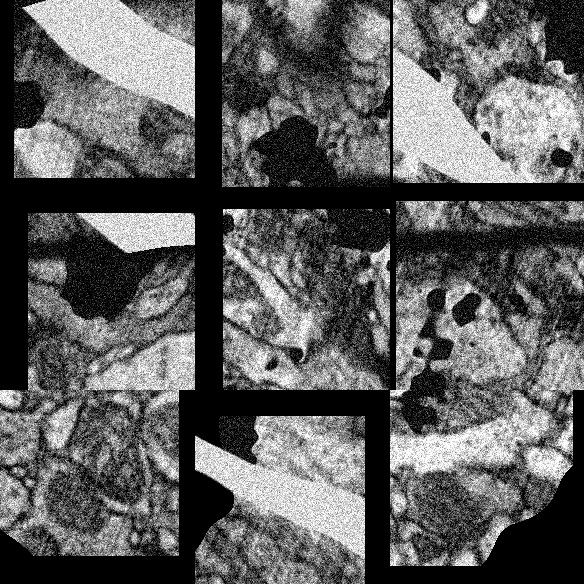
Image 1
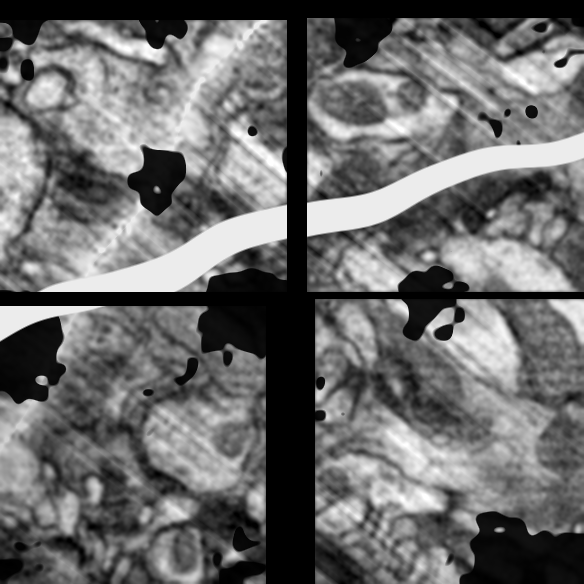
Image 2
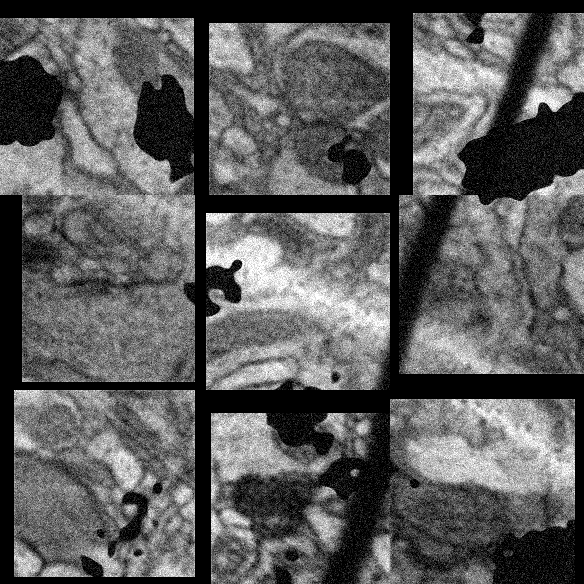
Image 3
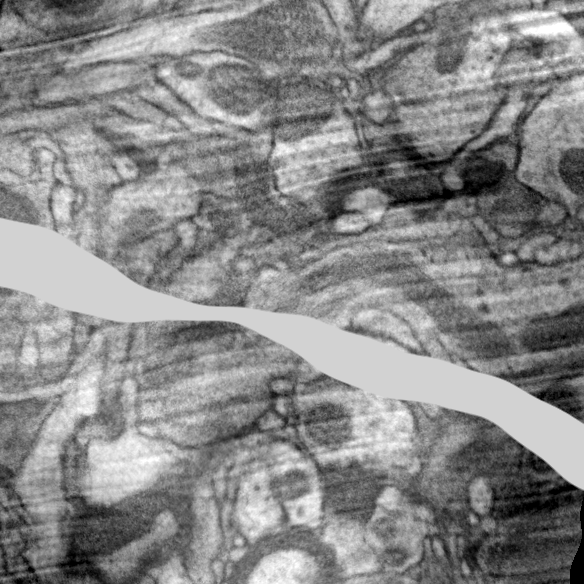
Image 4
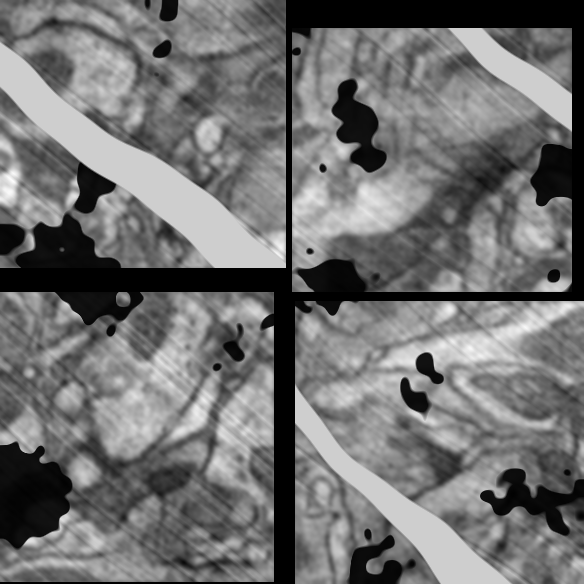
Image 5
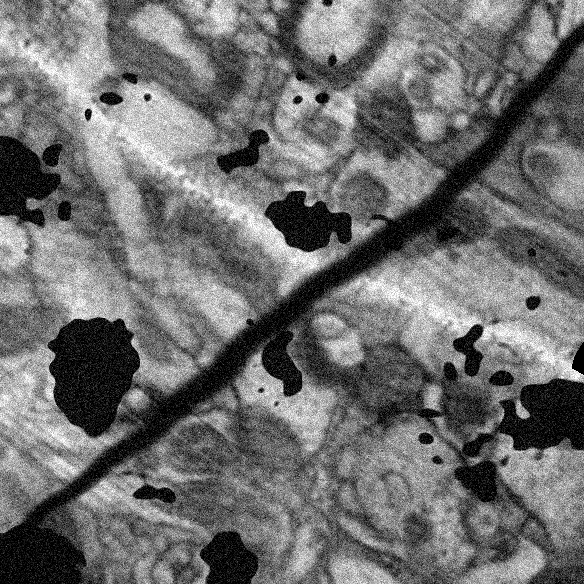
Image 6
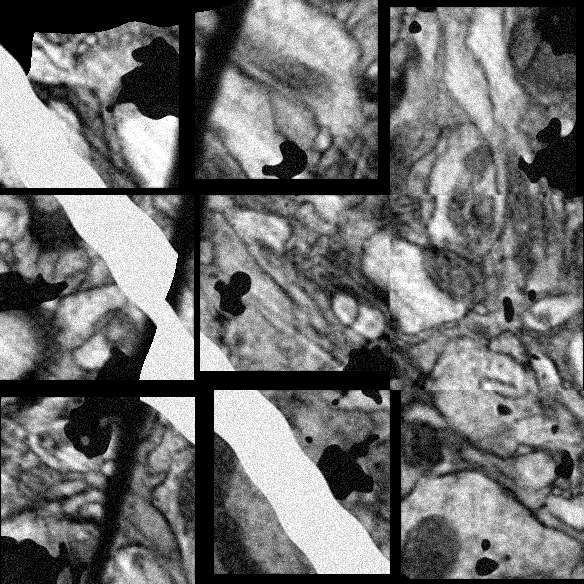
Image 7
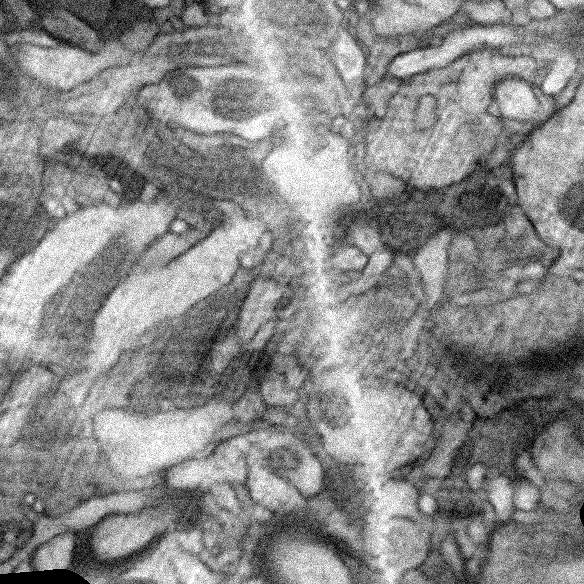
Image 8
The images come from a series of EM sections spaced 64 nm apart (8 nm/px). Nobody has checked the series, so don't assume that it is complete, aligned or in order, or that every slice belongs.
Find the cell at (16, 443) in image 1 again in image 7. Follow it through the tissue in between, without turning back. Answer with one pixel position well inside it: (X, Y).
(553, 348)

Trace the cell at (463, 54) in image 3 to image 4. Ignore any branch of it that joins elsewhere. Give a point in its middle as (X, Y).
(215, 2)

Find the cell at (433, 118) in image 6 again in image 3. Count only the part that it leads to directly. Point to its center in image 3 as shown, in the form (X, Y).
(232, 517)

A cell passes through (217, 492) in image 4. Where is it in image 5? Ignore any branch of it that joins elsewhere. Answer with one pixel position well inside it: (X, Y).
(494, 199)

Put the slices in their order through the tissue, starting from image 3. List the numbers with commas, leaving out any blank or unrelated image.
3, 5, 4, 6, 7, 8, 2, 1

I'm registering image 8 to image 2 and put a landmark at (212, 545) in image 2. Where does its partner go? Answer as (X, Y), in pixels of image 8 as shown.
(354, 517)

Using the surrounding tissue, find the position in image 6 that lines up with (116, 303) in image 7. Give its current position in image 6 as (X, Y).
(290, 124)

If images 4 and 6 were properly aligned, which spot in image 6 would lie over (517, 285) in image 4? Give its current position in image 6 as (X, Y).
(488, 290)

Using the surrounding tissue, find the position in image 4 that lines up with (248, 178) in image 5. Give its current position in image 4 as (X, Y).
(516, 548)

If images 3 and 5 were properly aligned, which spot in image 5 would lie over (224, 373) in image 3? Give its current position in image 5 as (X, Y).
(113, 13)

